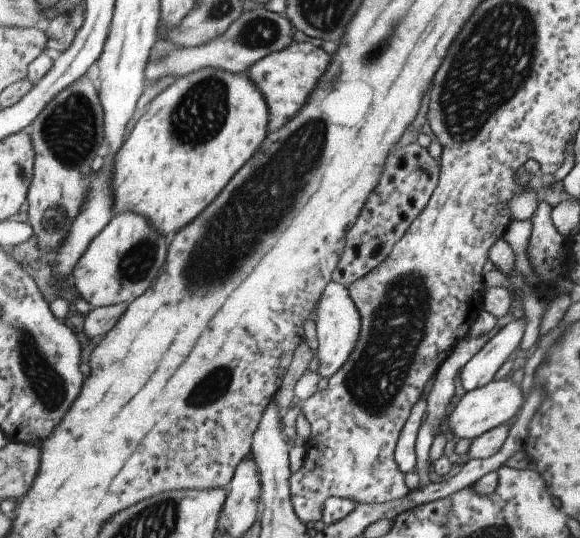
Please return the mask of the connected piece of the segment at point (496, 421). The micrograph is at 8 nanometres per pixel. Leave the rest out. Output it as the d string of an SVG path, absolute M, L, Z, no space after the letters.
M509 380L490 381L484 386L466 391L450 415L447 416L447 426L454 438L472 439L488 432L490 429L504 425L522 404L522 394L516 384Z

